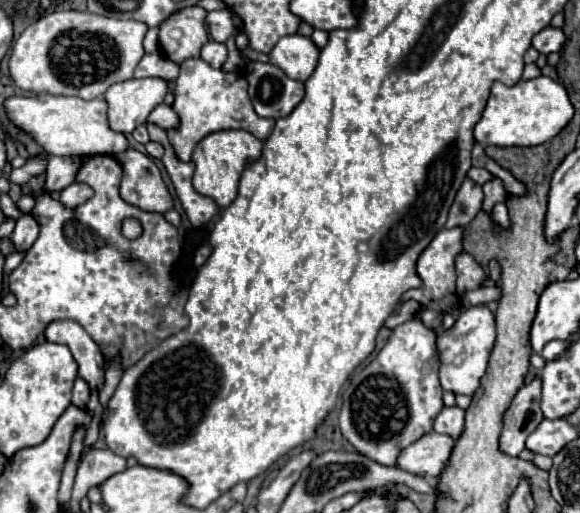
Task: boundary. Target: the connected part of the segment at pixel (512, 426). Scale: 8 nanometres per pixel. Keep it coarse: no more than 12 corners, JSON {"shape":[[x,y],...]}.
{"shape":[[541,378],[525,384],[503,414],[499,452],[517,456],[543,420]]}

